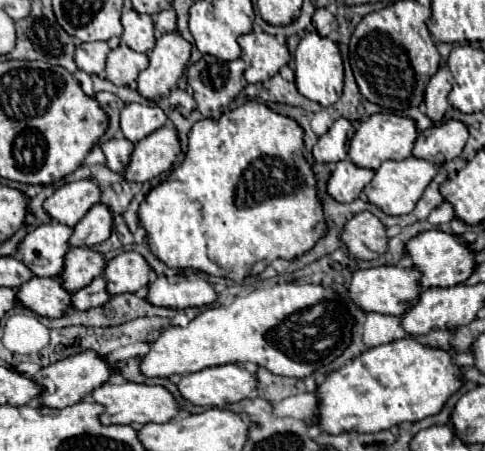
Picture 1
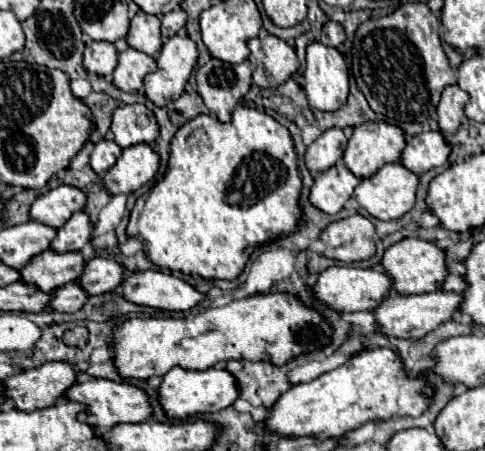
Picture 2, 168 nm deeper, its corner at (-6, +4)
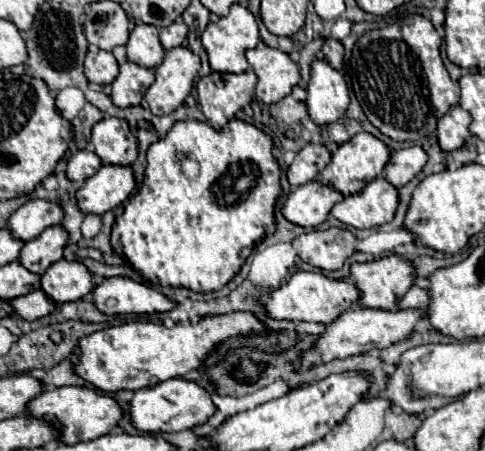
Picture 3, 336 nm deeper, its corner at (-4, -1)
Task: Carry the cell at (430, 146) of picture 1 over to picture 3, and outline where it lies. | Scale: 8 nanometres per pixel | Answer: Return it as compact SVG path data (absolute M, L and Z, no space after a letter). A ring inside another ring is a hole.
M410 146L404 150L392 152L388 164L384 166L384 178L394 188L402 188L424 168L426 160L428 160L428 154L420 146Z

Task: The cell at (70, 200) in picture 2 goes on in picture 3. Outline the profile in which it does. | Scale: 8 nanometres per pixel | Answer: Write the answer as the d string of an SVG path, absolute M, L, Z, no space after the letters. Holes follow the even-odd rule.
M30 200L22 204L8 218L8 230L16 240L28 242L40 236L46 228L56 226L62 220L62 212L58 212L58 204L46 200Z

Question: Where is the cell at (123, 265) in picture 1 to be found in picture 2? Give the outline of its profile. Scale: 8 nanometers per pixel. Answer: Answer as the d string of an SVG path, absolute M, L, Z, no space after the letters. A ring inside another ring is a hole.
M94 257L86 261L86 269L78 283L88 291L88 295L102 295L118 289L124 281L124 267L106 257Z

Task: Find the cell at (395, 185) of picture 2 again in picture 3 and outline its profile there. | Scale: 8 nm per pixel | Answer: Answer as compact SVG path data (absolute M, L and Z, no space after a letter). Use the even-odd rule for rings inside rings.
M382 176L366 184L366 188L354 196L338 202L330 216L352 228L374 228L390 222L398 208L398 190L390 188Z

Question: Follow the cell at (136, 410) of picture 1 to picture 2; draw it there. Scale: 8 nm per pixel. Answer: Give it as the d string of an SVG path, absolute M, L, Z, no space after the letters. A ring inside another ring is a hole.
M81 372L78 375L76 385L72 385L66 391L66 397L70 401L78 401L88 405L88 411L84 413L86 423L96 427L96 429L110 429L112 425L120 425L120 423L142 423L144 419L152 417L152 403L150 397L144 389L126 383L126 381L108 381L108 379L96 378Z

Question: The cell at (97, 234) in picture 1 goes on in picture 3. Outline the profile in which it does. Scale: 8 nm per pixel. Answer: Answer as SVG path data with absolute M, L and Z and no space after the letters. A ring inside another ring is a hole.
M50 226L38 238L24 242L18 262L26 270L42 274L50 264L62 260L64 246L66 246L66 236L62 236L62 228Z

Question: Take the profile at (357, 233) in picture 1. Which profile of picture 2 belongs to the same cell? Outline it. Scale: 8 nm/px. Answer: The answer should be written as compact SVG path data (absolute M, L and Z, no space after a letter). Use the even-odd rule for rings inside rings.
M356 213L330 223L320 239L328 245L324 251L326 257L348 263L370 259L376 253L378 233L370 217Z

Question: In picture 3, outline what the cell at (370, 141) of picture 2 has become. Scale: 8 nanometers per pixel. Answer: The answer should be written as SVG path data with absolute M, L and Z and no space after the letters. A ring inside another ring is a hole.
M360 132L358 136L342 144L332 154L332 160L328 162L328 166L320 170L320 182L334 188L336 192L342 192L344 196L352 196L382 172L388 158L390 158L390 148L384 142L380 142L376 136L370 136L368 132Z

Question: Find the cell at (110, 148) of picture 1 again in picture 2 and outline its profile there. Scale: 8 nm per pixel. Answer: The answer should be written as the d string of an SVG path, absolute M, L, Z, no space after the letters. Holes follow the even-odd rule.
M104 139L94 145L94 151L90 155L90 167L96 173L106 173L108 169L114 167L114 163L118 161L120 155L122 155L122 149L114 141Z

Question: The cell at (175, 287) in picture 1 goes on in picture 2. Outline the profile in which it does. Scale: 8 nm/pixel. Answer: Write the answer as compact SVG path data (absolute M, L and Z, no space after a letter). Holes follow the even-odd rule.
M136 271L122 283L122 295L138 305L166 311L186 311L198 305L206 295L184 279L164 271Z

